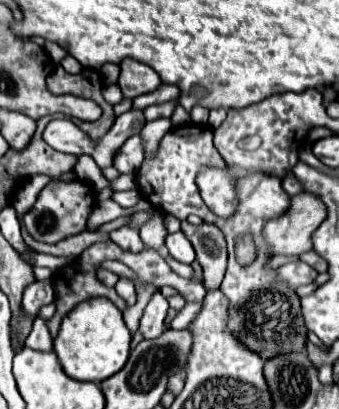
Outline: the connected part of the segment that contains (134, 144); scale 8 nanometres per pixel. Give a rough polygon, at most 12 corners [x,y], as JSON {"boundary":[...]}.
{"boundary":[[131,136],[113,156],[121,174],[137,174],[141,138]]}

